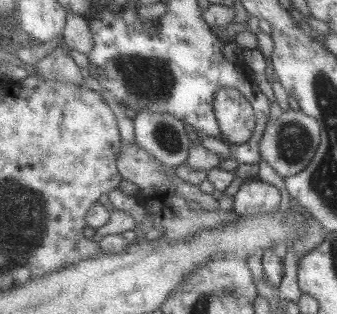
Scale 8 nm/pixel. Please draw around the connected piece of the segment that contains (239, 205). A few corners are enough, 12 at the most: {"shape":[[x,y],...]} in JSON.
{"shape":[[247,180],[235,195],[238,215],[275,214],[280,190]]}

